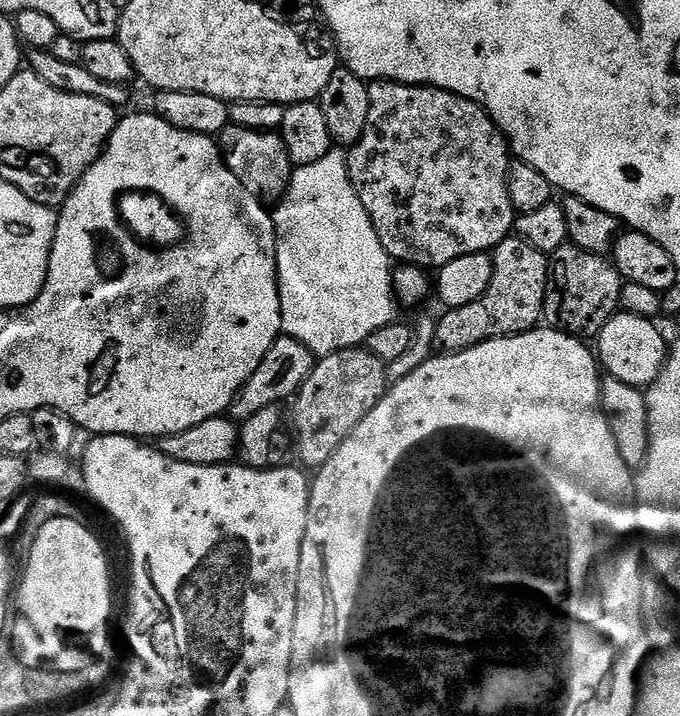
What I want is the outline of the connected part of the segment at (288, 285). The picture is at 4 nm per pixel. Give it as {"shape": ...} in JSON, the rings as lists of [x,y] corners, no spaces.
{"shape":[[[339,151],[328,152],[326,158],[318,158],[318,162],[299,165],[292,173],[292,181],[288,183],[288,191],[284,193],[282,199],[274,208],[274,219],[276,221],[276,277],[280,283],[282,332],[283,335],[302,342],[302,346],[310,349],[313,356],[317,358],[340,352],[344,348],[355,348],[363,345],[370,338],[370,334],[374,334],[374,330],[393,323],[397,319],[396,308],[398,309],[398,301],[392,291],[393,261],[374,230],[374,222],[370,222],[370,214],[366,214],[366,206],[362,206],[362,202],[350,182],[347,155],[343,151]]]}

